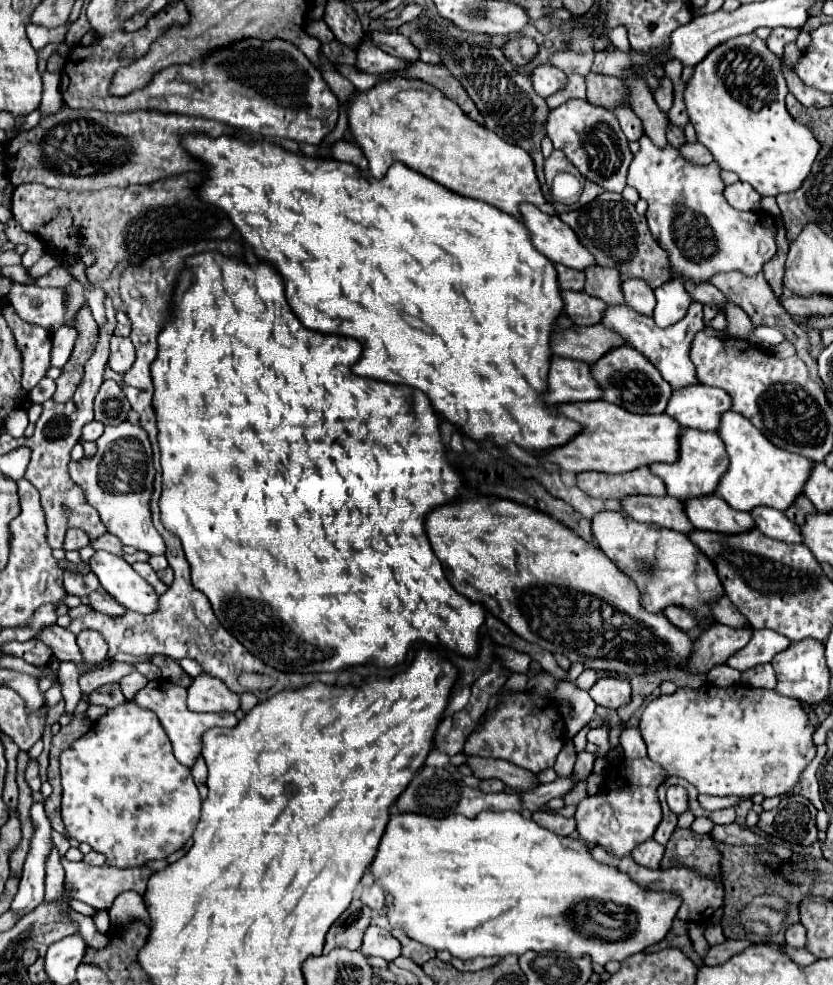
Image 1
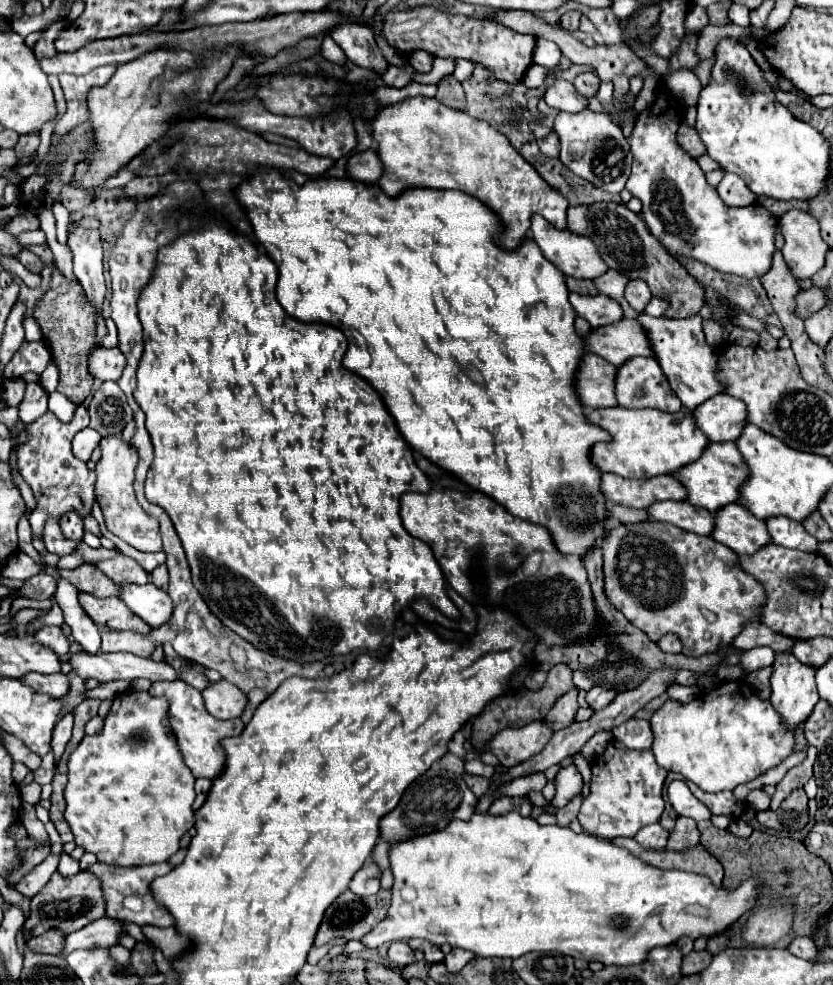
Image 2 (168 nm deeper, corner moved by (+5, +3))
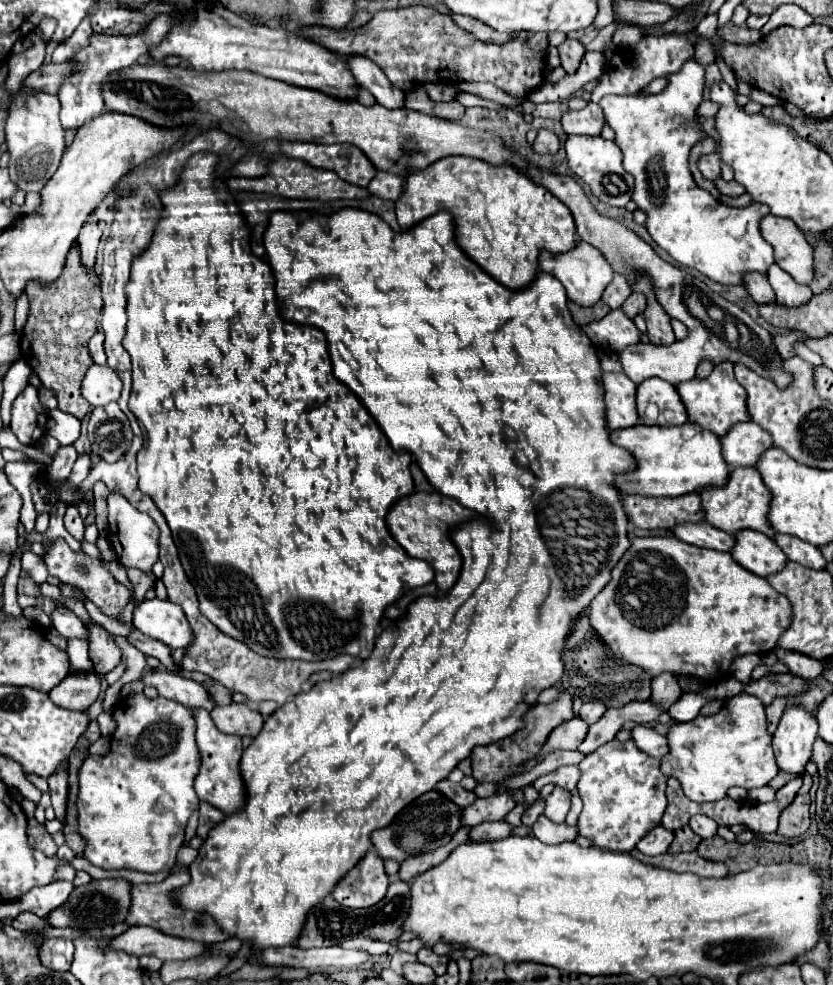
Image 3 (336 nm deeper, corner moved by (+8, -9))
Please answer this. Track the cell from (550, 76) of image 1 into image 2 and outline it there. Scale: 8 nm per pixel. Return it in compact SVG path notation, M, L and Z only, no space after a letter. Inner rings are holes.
M555 80L555 84L547 88L545 102L561 112L583 112L589 106L589 100L581 96L571 82L565 80Z

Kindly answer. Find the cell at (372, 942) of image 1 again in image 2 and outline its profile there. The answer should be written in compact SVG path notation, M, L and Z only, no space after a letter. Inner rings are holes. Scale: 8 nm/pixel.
M393 942L393 944L389 946L389 950L387 950L387 958L389 958L391 962L403 964L403 966L409 966L409 964L417 962L415 956L413 956L411 946L405 944L405 942Z

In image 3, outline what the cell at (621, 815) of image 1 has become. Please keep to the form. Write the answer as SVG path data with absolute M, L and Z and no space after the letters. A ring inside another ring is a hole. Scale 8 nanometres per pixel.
M610 740L604 746L600 746L598 750L594 750L592 754L588 754L580 762L582 776L578 782L578 792L584 802L584 810L578 818L580 836L586 836L596 848L614 850L614 852L630 852L638 844L638 840L642 840L642 836L646 836L646 832L650 832L652 828L656 828L660 824L662 814L666 810L666 794L664 794L666 778L658 770L658 764L660 764L660 760L654 760L654 758L638 752L638 748L634 748L634 744L618 742L618 740Z

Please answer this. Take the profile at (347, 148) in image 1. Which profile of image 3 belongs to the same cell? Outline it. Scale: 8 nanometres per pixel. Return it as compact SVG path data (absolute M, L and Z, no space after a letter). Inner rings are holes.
M378 172L370 184L368 184L368 190L372 194L376 194L378 198L386 198L386 200L396 200L402 192L402 176L396 176L396 174L390 174L390 172Z

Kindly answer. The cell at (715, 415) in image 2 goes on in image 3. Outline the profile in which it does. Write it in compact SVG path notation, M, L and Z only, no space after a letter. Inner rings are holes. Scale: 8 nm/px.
M740 422L730 428L724 436L720 436L722 456L730 468L738 466L754 466L754 460L762 454L762 448L770 448L772 440L758 424Z

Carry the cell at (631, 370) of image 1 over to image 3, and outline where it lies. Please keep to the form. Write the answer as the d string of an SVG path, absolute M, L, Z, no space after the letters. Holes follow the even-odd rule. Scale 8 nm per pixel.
M646 378L636 388L636 408L642 424L680 426L686 422L686 408L670 382Z

